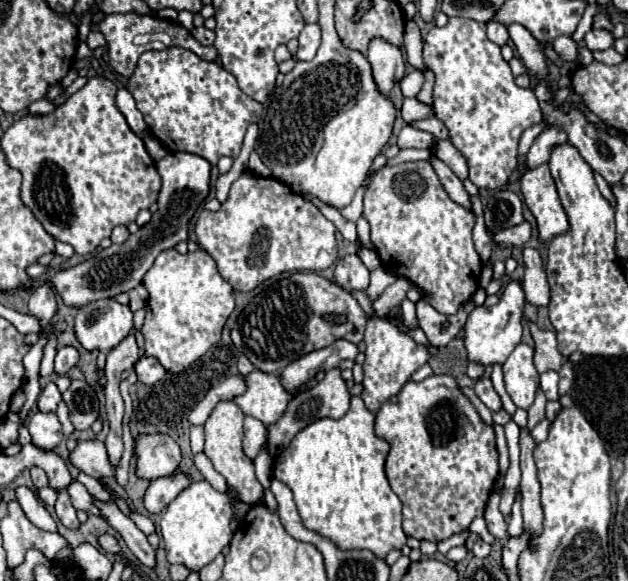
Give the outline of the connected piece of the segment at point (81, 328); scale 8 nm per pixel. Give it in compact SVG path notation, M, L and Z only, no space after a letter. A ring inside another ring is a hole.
M100 299L80 307L74 325L76 337L88 351L110 351L132 331L132 311L114 299Z

